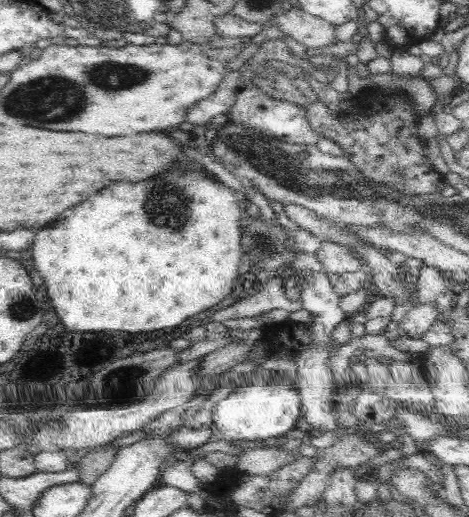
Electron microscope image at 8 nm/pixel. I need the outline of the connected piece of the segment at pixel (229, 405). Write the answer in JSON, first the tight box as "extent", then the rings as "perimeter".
{"extent":[210,382,302,441],"perimeter":[[[293,382],[288,387],[286,387],[286,383],[282,383],[278,387],[270,387],[270,385],[256,387],[254,384],[250,387],[242,387],[239,384],[228,397],[216,403],[213,414],[210,415],[215,428],[232,441],[278,438],[288,430],[302,425],[301,399],[297,386],[294,386]]]}

